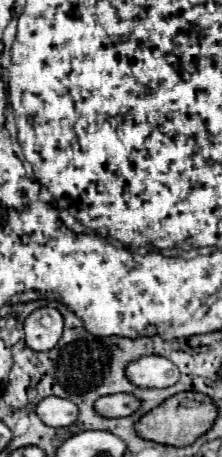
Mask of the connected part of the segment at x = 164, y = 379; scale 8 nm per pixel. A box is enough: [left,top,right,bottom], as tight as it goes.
[126,356,178,388]

